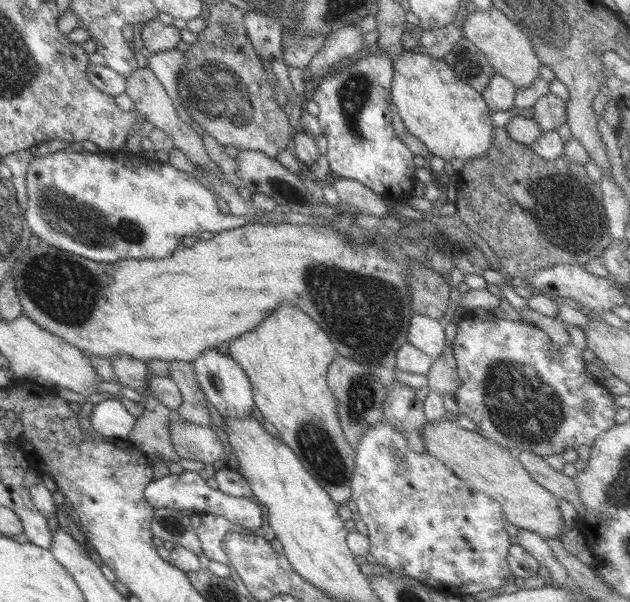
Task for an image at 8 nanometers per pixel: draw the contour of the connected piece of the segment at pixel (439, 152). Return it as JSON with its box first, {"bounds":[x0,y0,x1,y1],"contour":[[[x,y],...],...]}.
{"bounds":[389,51,494,162],"contour":[[[403,51],[399,58],[391,62],[392,77],[389,86],[390,102],[397,110],[398,116],[408,131],[428,151],[433,159],[449,162],[450,159],[462,161],[483,156],[489,150],[494,125],[490,118],[490,109],[480,93],[474,91],[467,83],[455,78],[455,73],[442,60],[435,60],[417,52]]]}

